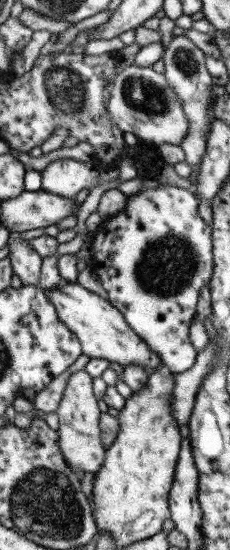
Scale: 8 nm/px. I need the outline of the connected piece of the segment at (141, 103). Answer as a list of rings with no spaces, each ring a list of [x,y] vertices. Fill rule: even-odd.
[[[134,64],[115,74],[105,102],[108,122],[116,125],[123,133],[130,132],[153,146],[164,142],[178,145],[187,135],[189,120],[181,105],[162,73],[155,72],[152,67]]]

